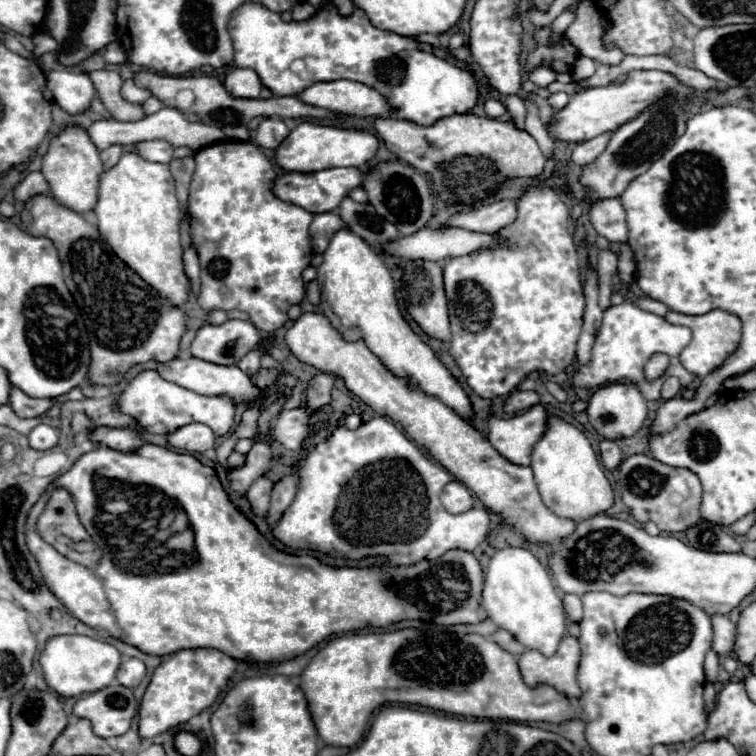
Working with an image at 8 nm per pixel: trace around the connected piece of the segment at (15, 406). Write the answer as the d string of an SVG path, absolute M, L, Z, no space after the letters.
M12 388L10 406L20 418L36 418L52 408L52 398L32 398L26 396L20 388Z

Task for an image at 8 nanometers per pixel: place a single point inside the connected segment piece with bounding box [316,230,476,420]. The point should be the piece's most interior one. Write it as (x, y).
(358, 298)

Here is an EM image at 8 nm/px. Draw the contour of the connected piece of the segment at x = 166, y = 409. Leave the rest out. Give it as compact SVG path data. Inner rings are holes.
M144 370L140 372L122 392L120 396L120 410L134 416L144 430L154 434L168 434L174 428L180 428L190 422L202 422L208 424L216 436L224 436L230 432L234 424L236 406L226 396L200 396L192 390L186 390L174 382L164 380L158 376L156 370Z

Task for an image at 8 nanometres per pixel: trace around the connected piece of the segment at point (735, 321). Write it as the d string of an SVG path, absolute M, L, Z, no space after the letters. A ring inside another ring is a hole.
M710 310L708 314L702 314L702 316L686 316L680 312L668 312L666 320L670 324L688 326L692 330L692 342L682 350L680 362L688 372L692 372L698 378L708 376L716 366L720 366L724 358L734 352L742 336L742 320L736 314L726 310Z

